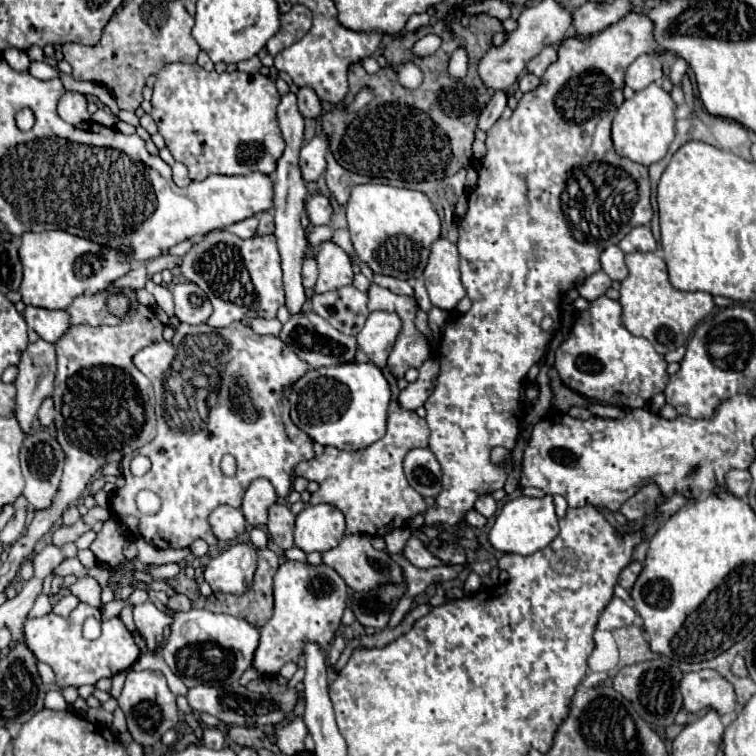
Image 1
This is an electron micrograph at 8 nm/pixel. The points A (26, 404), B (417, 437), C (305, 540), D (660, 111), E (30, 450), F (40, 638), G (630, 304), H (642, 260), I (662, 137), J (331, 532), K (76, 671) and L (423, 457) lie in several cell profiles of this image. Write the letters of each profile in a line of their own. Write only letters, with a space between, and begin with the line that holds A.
A
B
C J
D I
E
F K
G H
L

